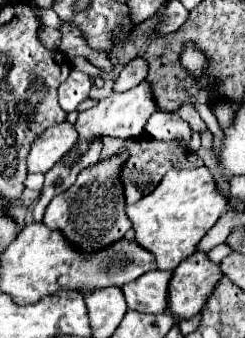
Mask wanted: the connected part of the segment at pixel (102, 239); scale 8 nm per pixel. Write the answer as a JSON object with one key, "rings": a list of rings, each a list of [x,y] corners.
{"rings":[[[113,155],[89,169],[83,169],[77,175],[77,181],[67,191],[53,197],[53,201],[45,211],[43,223],[49,229],[61,231],[65,239],[77,251],[83,253],[95,253],[97,249],[107,249],[109,245],[113,245],[113,241],[125,237],[125,233],[131,229],[131,221],[125,215],[125,197],[119,179],[119,171],[123,163],[125,163],[125,155]]]}

